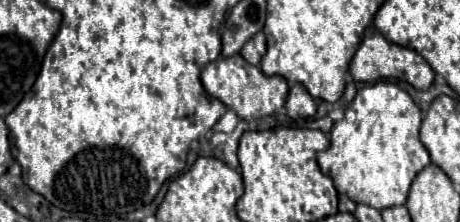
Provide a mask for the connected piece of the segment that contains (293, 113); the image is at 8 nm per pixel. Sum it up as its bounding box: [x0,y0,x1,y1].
[285,85,315,119]

